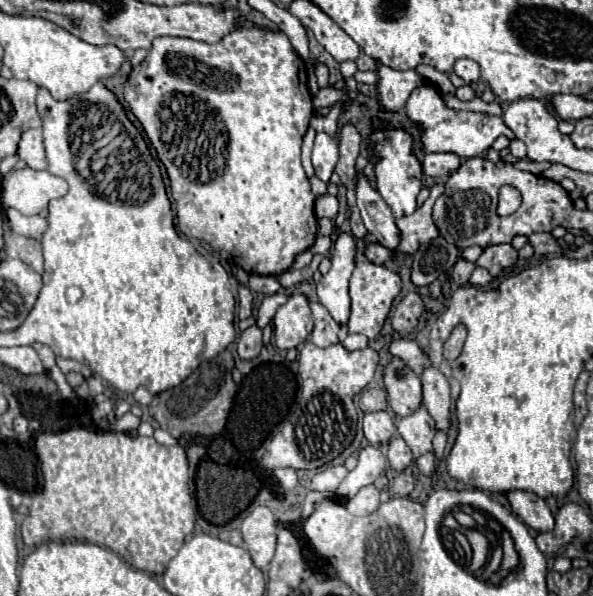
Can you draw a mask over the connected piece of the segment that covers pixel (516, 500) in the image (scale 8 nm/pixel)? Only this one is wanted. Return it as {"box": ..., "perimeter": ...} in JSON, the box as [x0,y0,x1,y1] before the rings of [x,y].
{"box":[506,490,554,532],"perimeter":[[[514,490],[514,492],[508,492],[506,498],[512,506],[512,512],[532,530],[548,532],[554,528],[554,516],[552,516],[548,504],[540,496],[532,494],[532,492]]]}

